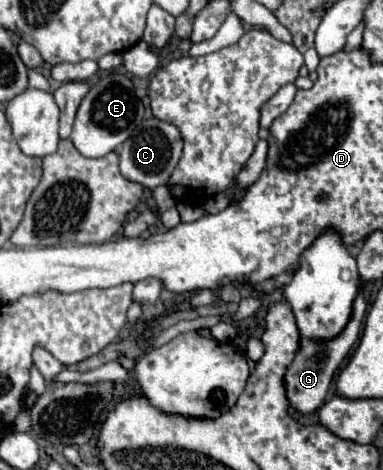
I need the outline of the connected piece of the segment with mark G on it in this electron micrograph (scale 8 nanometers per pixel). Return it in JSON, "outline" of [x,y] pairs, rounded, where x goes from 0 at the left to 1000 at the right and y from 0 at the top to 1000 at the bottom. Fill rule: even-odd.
{"outline":[[[932,628],[927,649],[922,649],[922,674],[906,687],[906,700],[896,700],[896,709],[885,717],[875,717],[869,726],[838,726],[838,734],[828,726],[802,726],[786,721],[786,738],[781,738],[781,760],[770,760],[770,768],[760,772],[760,781],[749,785],[744,811],[749,811],[749,845],[760,853],[760,862],[786,874],[786,879],[807,879],[822,874],[843,862],[849,840],[864,823],[869,798],[885,785],[885,777],[896,772],[896,764],[906,760],[916,734],[927,730],[932,713],[937,713],[937,696],[943,696],[943,679],[953,670],[953,640],[943,628]]]}

